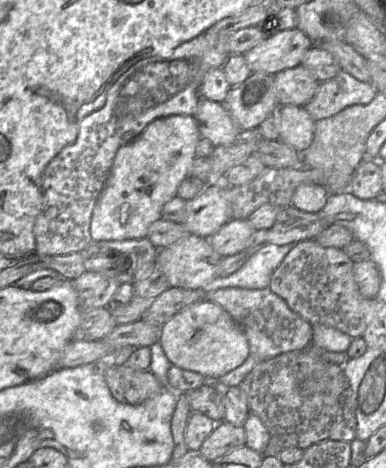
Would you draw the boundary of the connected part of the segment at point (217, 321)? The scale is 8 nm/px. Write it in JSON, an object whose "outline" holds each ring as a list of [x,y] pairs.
{"outline":[[[206,299],[184,307],[171,317],[161,327],[160,343],[171,365],[198,372],[208,380],[219,379],[250,355],[243,328],[222,306]]]}

